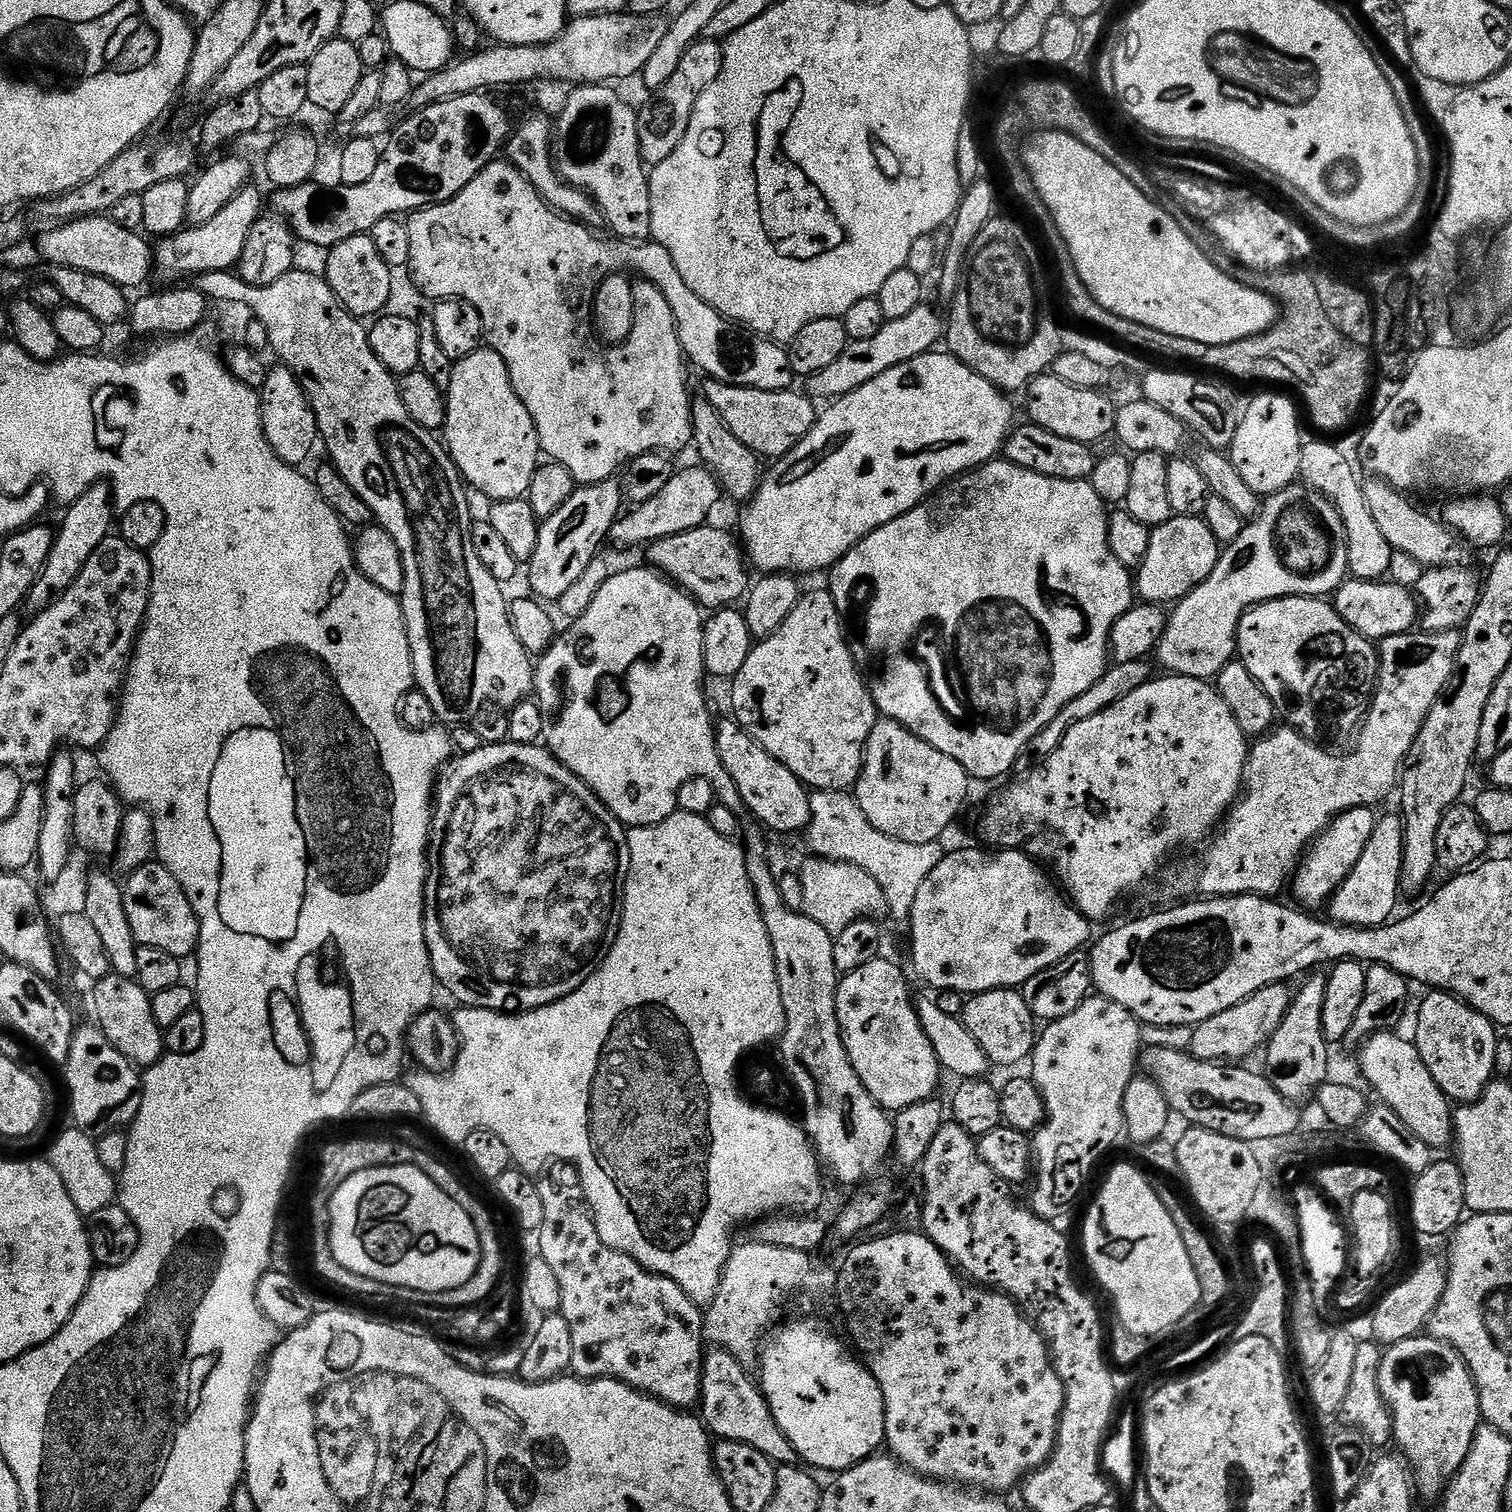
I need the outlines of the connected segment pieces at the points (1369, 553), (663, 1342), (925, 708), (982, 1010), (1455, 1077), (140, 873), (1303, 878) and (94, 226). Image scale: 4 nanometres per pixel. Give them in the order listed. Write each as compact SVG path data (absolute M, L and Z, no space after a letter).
M1309 439L1302 450L1299 479L1309 488L1327 496L1336 505L1338 514L1346 526L1348 543L1348 570L1357 580L1384 580L1392 568L1394 553L1382 530L1374 523L1370 509L1366 506L1366 494L1361 477L1356 477L1350 461L1340 448L1324 440Z
M574 1166L552 1167L536 1180L543 1207L538 1256L554 1270L554 1278L558 1278L559 1313L570 1322L570 1338L574 1345L571 1375L579 1376L581 1380L621 1380L663 1404L681 1410L695 1409L700 1403L700 1379L706 1355L701 1305L694 1303L682 1286L670 1278L648 1272L634 1258L606 1246L585 1201L579 1170Z
M997 458L989 460L987 464L982 464L978 468L973 468L971 472L957 476L954 480L948 481L947 484L937 488L928 499L922 501L918 506L914 506L914 510L894 518L894 522L886 522L886 526L882 526L878 530L874 530L874 534L862 538L862 542L854 545L837 564L832 565L830 569L832 577L829 578L827 587L830 589L832 597L836 599L837 605L840 606L851 602L852 591L855 590L856 583L859 580L872 580L873 586L876 587L876 593L873 594L872 601L868 604L868 613L864 616L864 629L860 632L860 641L857 644L855 641L854 644L854 655L857 665L864 666L867 660L872 663L872 680L870 676L867 685L868 691L872 693L872 700L876 704L877 713L881 717L895 720L903 728L908 728L918 738L922 738L927 744L934 746L934 750L942 750L942 754L954 758L954 762L958 762L968 771L969 777L976 779L977 776L980 780L996 780L999 776L1006 775L1015 766L1016 759L1021 759L1030 738L1034 738L1034 734L1038 734L1038 730L1042 730L1042 726L1054 722L1058 710L1062 710L1062 706L1066 706L1066 702L1074 702L1074 698L1078 698L1078 694L1086 694L1086 690L1090 690L1090 686L1094 686L1094 682L1098 682L1098 678L1102 678L1102 674L1107 672L1110 667L1108 639L1112 633L1114 622L1118 622L1118 618L1122 618L1122 614L1126 614L1126 610L1130 610L1133 606L1134 576L1126 566L1122 566L1122 562L1118 562L1118 558L1114 558L1114 550L1110 550L1110 538L1108 537L1109 515L1110 512L1104 499L1098 494L1098 490L1094 490L1094 486L1088 480L1046 478L1042 474L1034 474L1022 466L1014 466L1009 460Z
M995 988L978 992L964 1008L962 1021L966 1030L977 1039L979 1046L996 1064L1020 1064L1029 1059L1038 1039L1038 1021L1024 1001L1023 991L1015 988Z
M1432 990L1427 994L1416 1012L1416 1049L1422 1062L1426 1062L1426 1070L1430 1070L1434 1082L1438 1082L1449 1101L1467 1104L1478 1099L1496 1076L1497 1025L1450 992Z
M149 862L143 864L141 868L136 869L136 871L131 873L127 879L128 881L123 881L122 884L124 890L124 905L126 906L126 918L130 918L130 930L134 930L134 938L136 939L137 945L145 944L146 946L154 946L158 950L166 950L166 954L174 954L181 958L187 958L187 956L191 957L193 953L195 953L196 945L200 942L200 924L196 920L194 910L190 906L190 902L182 890L182 886L178 886L178 882L172 877L170 870L166 870L164 865L159 862Z
M1355 808L1346 810L1335 816L1332 825L1316 837L1308 845L1300 864L1290 881L1290 893L1297 905L1304 910L1323 909L1332 895L1342 886L1342 882L1354 870L1358 858L1362 858L1362 850L1366 850L1366 842L1370 842L1370 834L1374 834L1378 816L1372 808Z
M107 215L81 216L79 220L71 220L58 230L50 230L39 237L40 256L49 260L49 265L57 268L73 268L86 270L86 274L94 274L119 284L125 290L140 288L147 282L148 276L154 272L154 248L140 232L131 232Z

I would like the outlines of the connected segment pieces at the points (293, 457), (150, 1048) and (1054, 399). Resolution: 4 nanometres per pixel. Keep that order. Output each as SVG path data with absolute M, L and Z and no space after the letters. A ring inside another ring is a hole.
M285 366L269 367L266 382L258 390L260 397L260 417L262 430L266 434L266 442L270 442L270 450L282 462L293 466L303 465L303 460L312 452L312 447L318 444L318 429L314 410L308 406L308 396L300 379Z
M109 974L95 981L92 988L92 1016L95 1027L110 1038L110 1046L118 1050L118 1054L126 1057L137 1069L146 1070L151 1064L157 1064L165 1055L164 1034L154 1022L152 1013L152 997L142 986L130 976Z
M1045 374L1029 382L1028 416L1031 423L1050 430L1050 434L1058 434L1058 438L1074 438L1074 442L1091 445L1098 438L1111 436L1115 430L1117 405L1103 391L1094 388L1079 388L1070 382L1062 382L1062 378Z

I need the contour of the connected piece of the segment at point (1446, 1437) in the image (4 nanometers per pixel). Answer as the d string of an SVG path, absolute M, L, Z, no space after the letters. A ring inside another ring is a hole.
M1421 1334L1385 1351L1378 1382L1382 1398L1392 1411L1392 1439L1414 1473L1415 1491L1443 1497L1449 1480L1466 1462L1476 1429L1482 1423L1472 1371L1458 1350L1430 1334Z

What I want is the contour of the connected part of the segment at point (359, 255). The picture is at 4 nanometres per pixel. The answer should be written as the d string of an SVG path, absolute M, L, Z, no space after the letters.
M371 235L346 238L346 242L338 242L328 253L328 284L338 302L357 318L376 318L387 309L384 307L392 296L392 276L393 269L386 262L382 262L382 254L378 254Z

